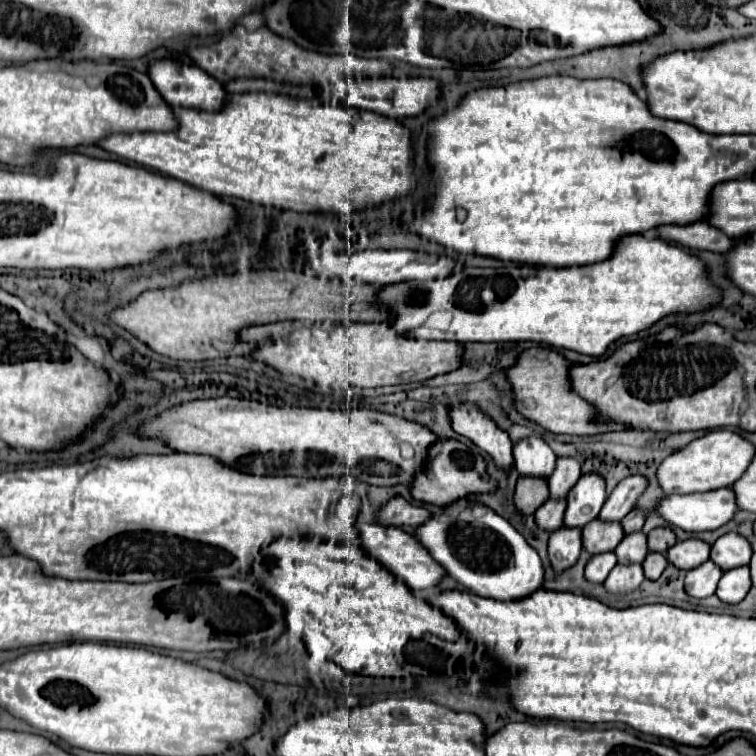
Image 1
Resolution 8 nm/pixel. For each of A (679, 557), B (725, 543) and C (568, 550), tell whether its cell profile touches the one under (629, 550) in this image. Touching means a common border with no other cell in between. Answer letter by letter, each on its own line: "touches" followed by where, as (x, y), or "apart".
A: apart
B: apart
C: apart

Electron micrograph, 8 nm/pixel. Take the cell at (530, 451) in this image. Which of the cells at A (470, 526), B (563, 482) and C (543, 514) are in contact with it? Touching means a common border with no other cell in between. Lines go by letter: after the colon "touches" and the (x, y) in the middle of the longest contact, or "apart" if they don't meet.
A: apart
B: touches (553, 468)
C: apart

